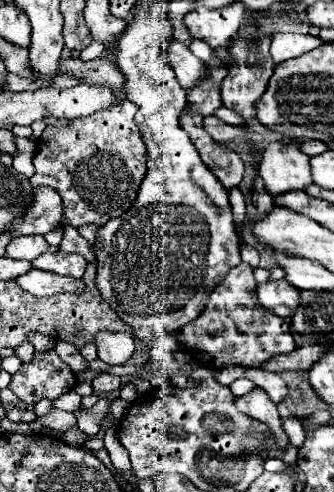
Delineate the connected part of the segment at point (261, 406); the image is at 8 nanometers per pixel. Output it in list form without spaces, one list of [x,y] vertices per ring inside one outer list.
[[[259,388],[259,390],[249,392],[247,396],[237,398],[237,408],[239,408],[239,412],[247,414],[249,418],[255,418],[255,420],[267,424],[271,436],[273,436],[275,442],[277,442],[277,450],[279,450],[279,452],[283,452],[283,450],[287,448],[289,438],[287,438],[287,434],[285,434],[285,430],[283,430],[281,416],[279,416],[277,408],[271,404],[271,400],[269,400],[269,396],[265,394],[265,390]]]

